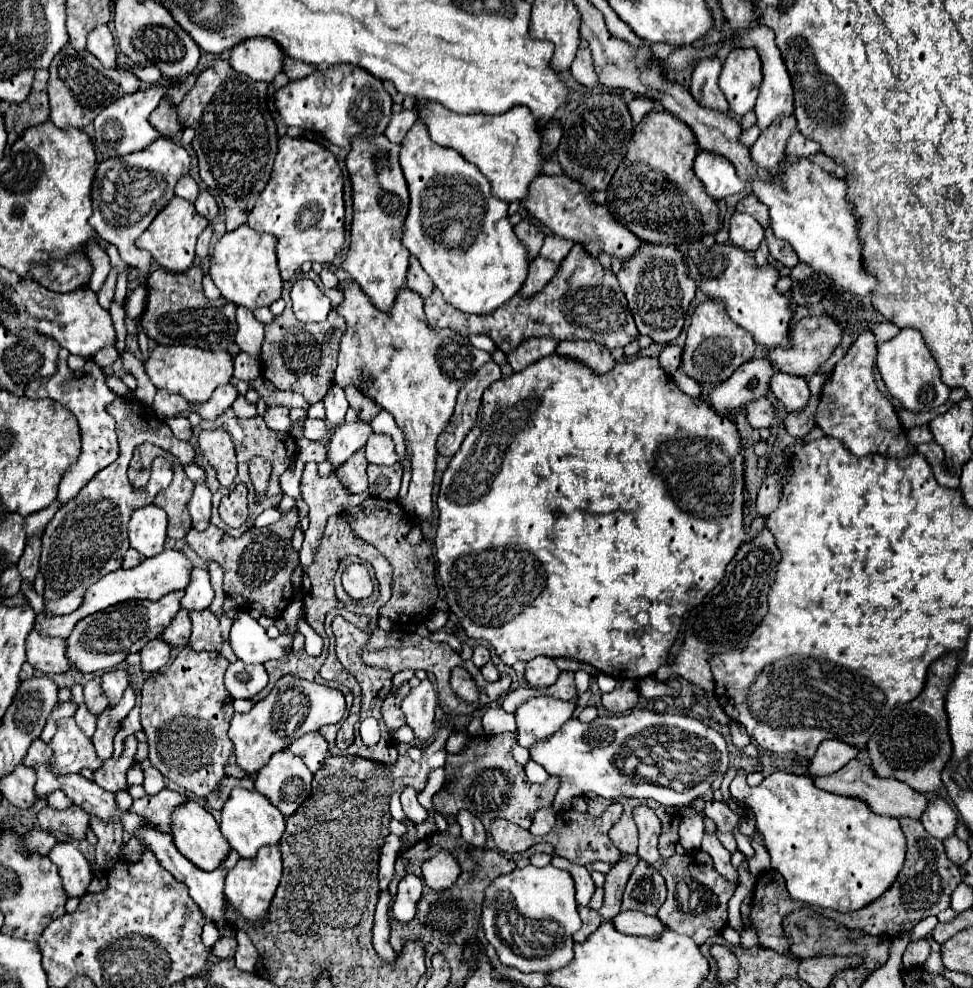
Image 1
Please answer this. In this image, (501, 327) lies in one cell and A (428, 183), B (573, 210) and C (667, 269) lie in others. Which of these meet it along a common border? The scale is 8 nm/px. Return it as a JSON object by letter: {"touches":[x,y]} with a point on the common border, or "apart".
{"A":{"touches":[468,312]},"B":{"touches":[585,249]},"C":{"touches":[627,304]}}

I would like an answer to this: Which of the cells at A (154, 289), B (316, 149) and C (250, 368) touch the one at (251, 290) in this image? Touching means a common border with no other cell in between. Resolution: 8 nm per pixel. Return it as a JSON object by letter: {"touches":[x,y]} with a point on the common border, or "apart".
{"A":{"touches":[228,300]},"B":{"touches":[275,247]},"C":"apart"}

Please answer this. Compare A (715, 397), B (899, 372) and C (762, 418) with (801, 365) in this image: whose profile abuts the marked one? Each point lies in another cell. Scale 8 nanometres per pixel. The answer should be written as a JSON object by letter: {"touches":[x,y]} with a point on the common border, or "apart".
{"A":{"touches":[770,362]},"B":"apart","C":"apart"}

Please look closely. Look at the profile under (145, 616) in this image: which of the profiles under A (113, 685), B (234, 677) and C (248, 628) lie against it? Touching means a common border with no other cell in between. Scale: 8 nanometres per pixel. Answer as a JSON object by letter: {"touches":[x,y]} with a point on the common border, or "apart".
{"A":{"touches":[110,668]},"B":"apart","C":"apart"}

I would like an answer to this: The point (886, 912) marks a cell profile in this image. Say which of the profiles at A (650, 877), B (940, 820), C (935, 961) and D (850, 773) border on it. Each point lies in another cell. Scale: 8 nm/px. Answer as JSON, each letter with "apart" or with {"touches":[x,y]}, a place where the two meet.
{"A":"apart","B":{"touches":[928,832]},"C":"apart","D":{"touches":[908,817]}}

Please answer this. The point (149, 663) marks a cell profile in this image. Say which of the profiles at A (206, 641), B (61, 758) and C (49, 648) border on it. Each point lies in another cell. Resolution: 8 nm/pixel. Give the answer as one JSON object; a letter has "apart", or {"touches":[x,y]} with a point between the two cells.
{"A":"apart","B":"apart","C":"apart"}

